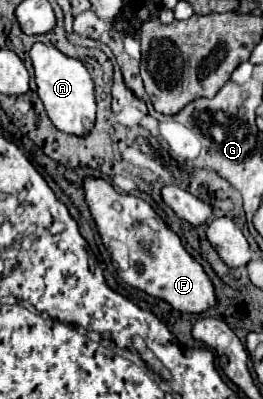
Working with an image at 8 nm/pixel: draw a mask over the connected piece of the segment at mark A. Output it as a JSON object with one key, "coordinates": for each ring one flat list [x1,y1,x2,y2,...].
{"coordinates":[[36,43,30,49,30,59,34,65,38,95,44,103,44,109,52,125,68,135,76,137,88,135,96,123,96,101,94,101,94,83,86,67,78,59,72,59,62,51,58,51,54,45,44,45,44,43]]}

